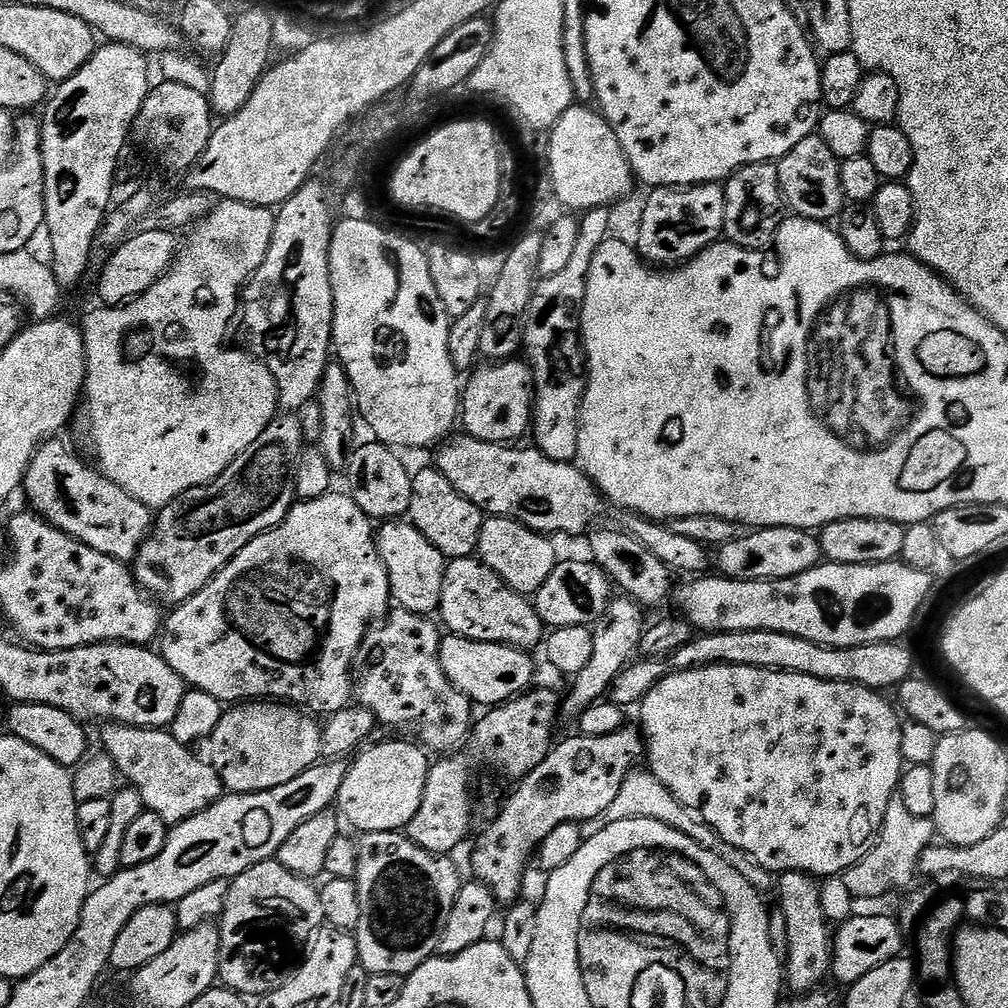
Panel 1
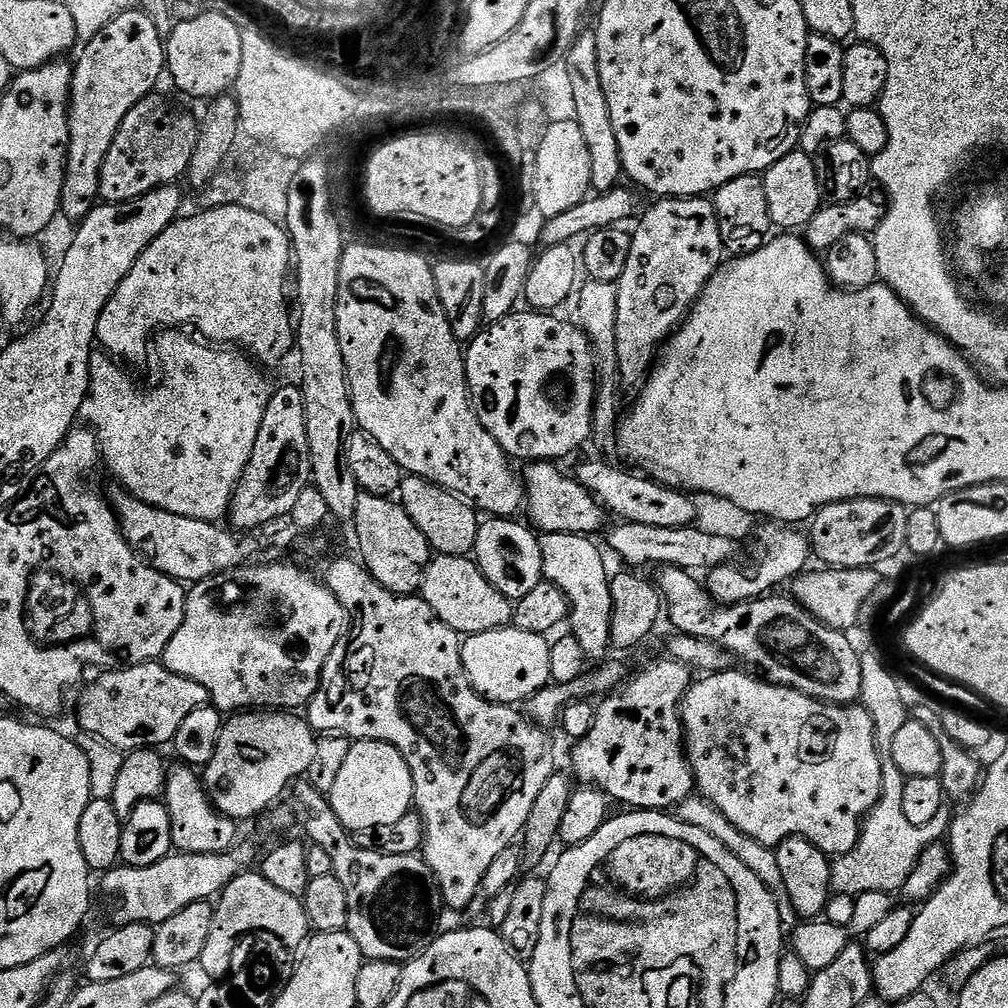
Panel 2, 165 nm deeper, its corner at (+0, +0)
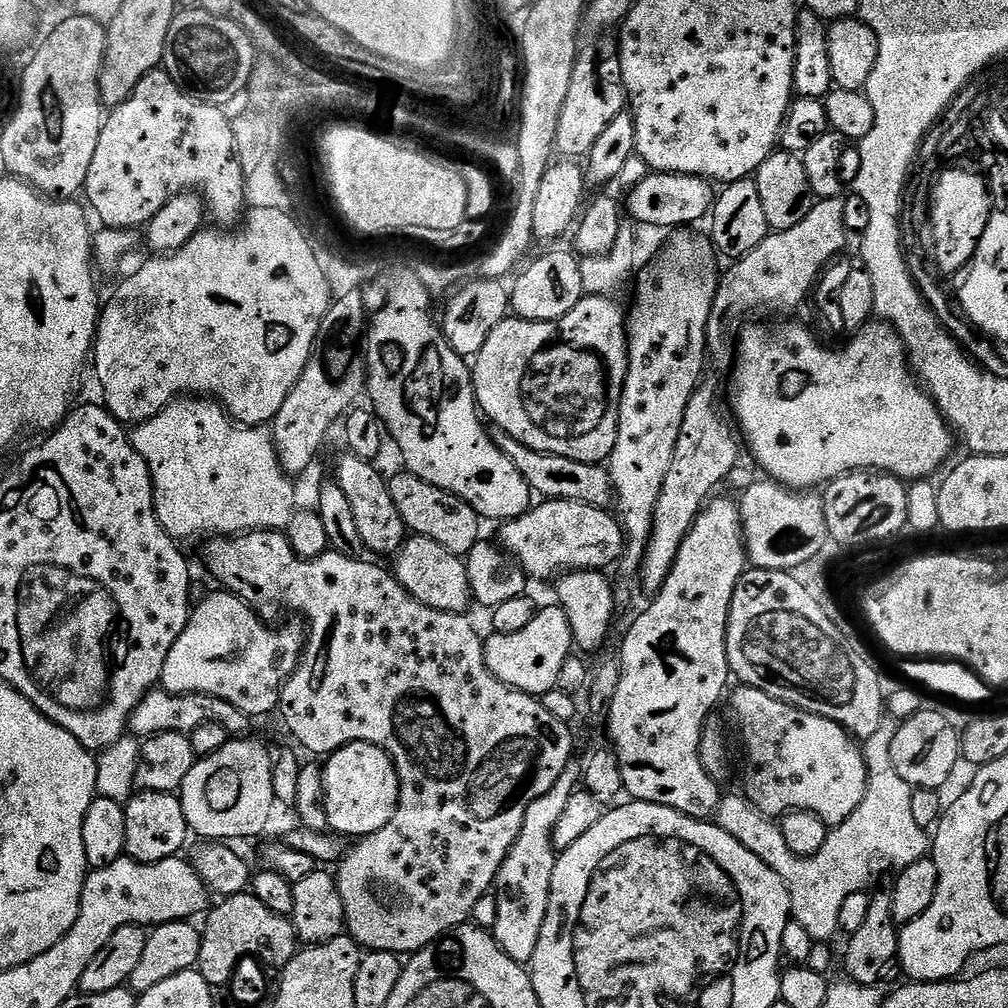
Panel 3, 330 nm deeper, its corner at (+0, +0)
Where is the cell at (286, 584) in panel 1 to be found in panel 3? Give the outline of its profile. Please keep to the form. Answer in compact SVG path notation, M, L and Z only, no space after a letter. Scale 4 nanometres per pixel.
M216 590L200 605L191 609L188 624L182 630L178 642L166 654L166 666L162 666L160 684L165 692L204 693L224 699L238 710L253 718L275 713L280 702L280 689L289 676L296 671L304 651L306 636L296 628L280 628L271 632L264 624L256 621L257 613L238 596L227 590Z

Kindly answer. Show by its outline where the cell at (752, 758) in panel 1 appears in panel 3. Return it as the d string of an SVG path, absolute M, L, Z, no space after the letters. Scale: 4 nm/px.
M747 686L737 687L737 692L731 693L732 696L732 712L736 715L736 724L740 727L740 740L744 743L744 788L743 795L747 796L749 802L758 809L762 814L773 818L783 817L790 812L809 812L814 814L818 819L829 826L841 824L846 817L855 810L864 797L864 790L868 785L868 765L866 763L865 753L860 753L860 748L855 739L845 730L838 722L834 722L830 718L822 718L818 714L810 714L801 708L790 706L786 702L782 702L778 698L770 698L770 694L766 694L757 688L749 688Z

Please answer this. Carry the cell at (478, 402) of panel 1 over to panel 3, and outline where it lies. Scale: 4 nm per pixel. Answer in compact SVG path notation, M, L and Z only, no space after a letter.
M585 295L578 302L578 306L574 306L574 310L570 310L570 314L566 314L557 320L509 318L498 322L498 326L494 326L494 331L490 334L490 338L486 338L486 346L482 346L482 350L471 361L472 385L476 391L476 403L481 413L489 421L492 419L505 432L503 435L507 439L516 440L523 448L529 448L535 452L544 452L547 456L561 456L583 464L603 465L608 457L611 456L618 438L618 410L620 409L620 399L622 398L624 379L628 369L626 312L623 307L620 309L614 300L607 296Z

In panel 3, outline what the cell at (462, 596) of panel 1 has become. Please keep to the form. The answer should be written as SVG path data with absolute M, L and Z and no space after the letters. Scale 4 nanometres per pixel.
M409 535L400 551L396 553L394 563L396 563L396 568L394 567L396 580L418 602L422 602L439 612L459 612L464 614L469 611L467 609L468 604L471 605L473 599L467 563L461 557L450 555L446 549L438 546L438 542L434 542L425 536Z

